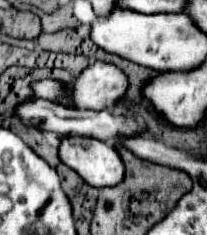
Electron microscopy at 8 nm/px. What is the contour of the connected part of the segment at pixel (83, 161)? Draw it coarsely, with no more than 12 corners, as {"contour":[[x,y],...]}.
{"contour":[[62,138],[60,160],[94,188],[116,186],[124,164],[96,138]]}

